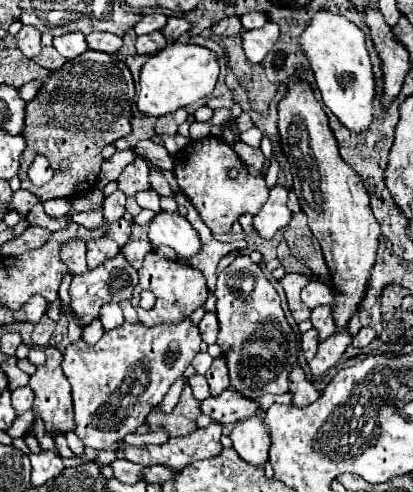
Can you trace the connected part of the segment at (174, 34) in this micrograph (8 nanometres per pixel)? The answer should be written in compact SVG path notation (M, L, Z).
M173 16L167 20L167 26L163 28L163 34L167 38L167 42L175 42L181 34L185 34L187 30L191 30L191 24L185 22L185 18L179 18L179 16Z

